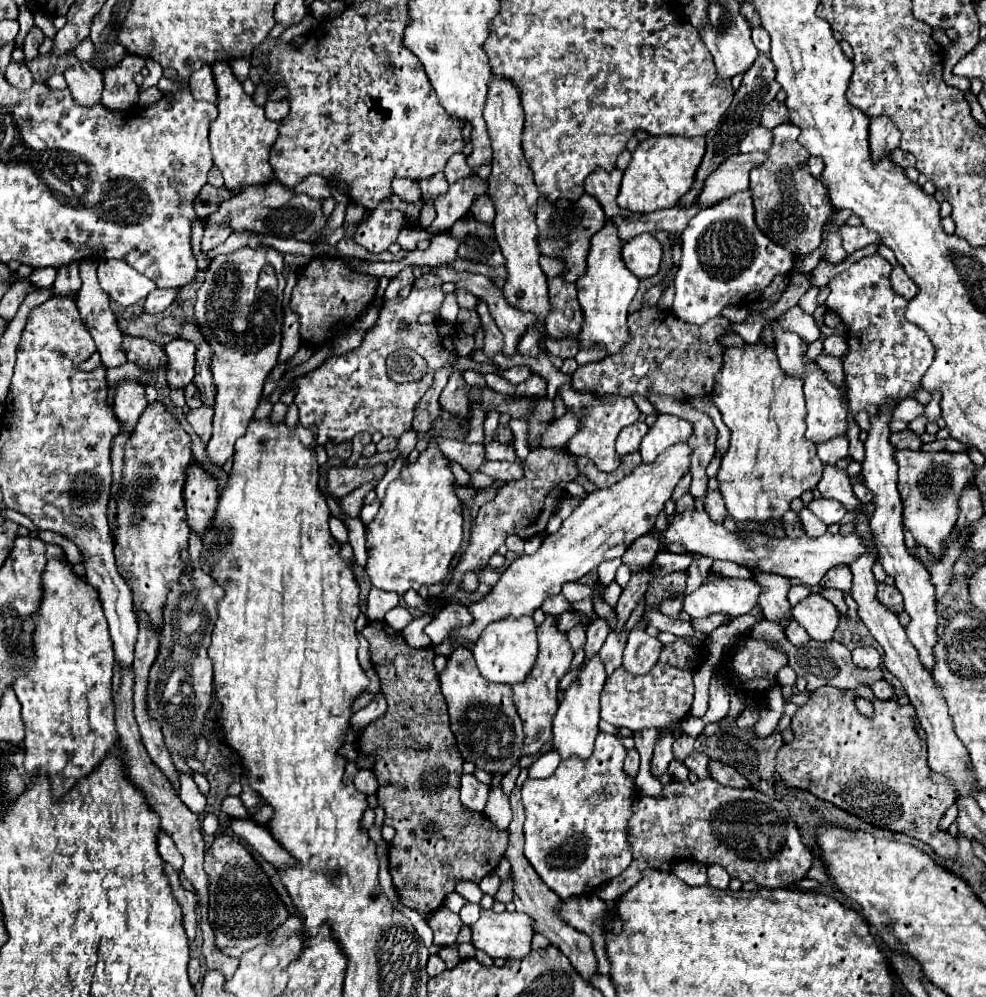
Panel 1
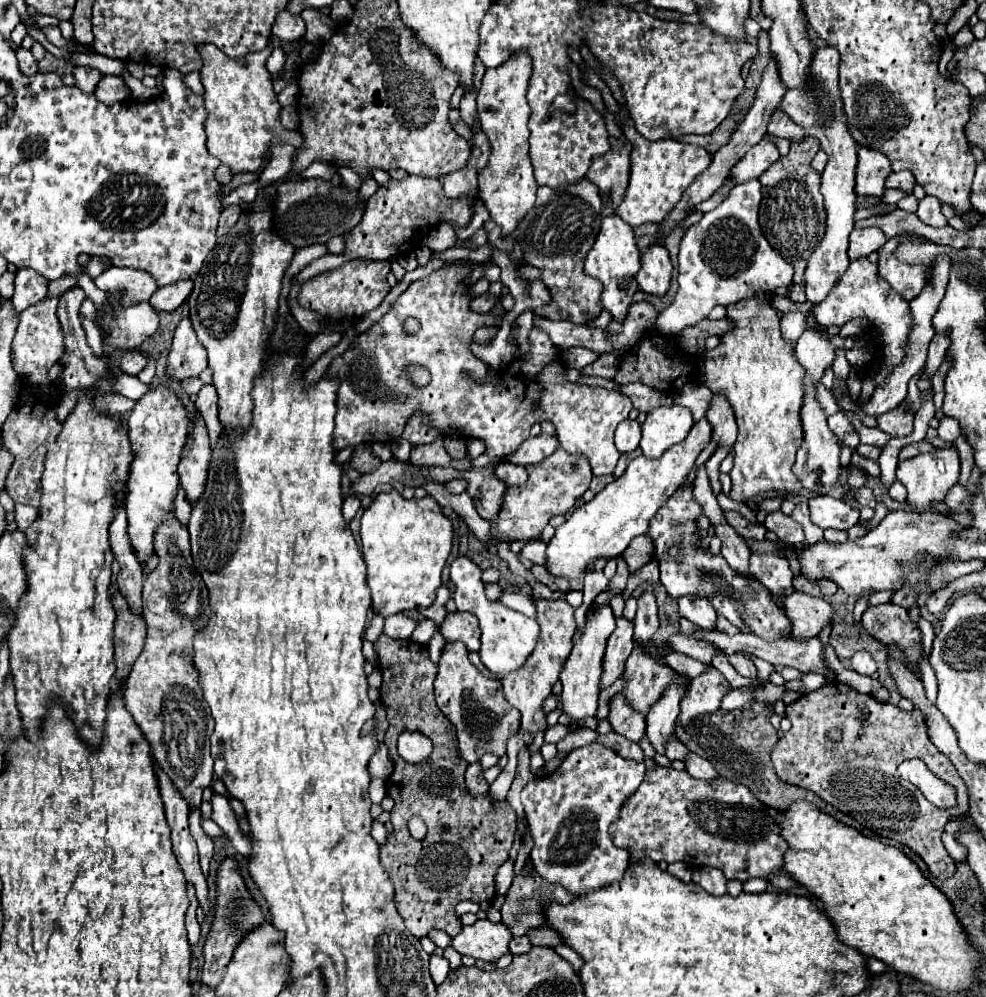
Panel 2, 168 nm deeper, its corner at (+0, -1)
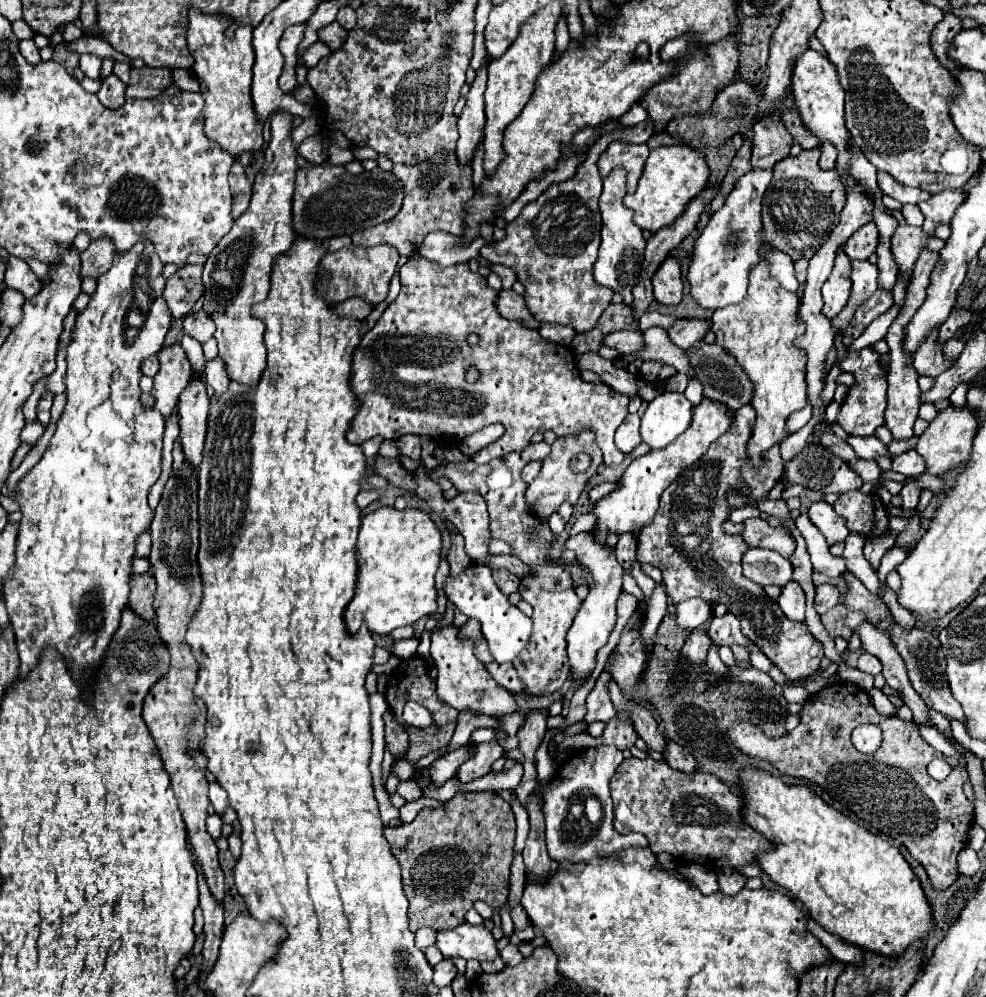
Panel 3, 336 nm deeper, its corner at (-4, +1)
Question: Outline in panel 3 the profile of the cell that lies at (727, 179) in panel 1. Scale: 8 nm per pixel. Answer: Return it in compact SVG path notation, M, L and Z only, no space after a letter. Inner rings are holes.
M777 116L759 120L753 126L751 166L757 170L773 168L775 162L789 156L791 144L793 144L793 136L787 132L787 128Z

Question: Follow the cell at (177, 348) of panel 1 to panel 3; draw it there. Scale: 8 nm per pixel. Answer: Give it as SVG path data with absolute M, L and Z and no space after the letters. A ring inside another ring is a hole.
M199 310L199 312L191 312L183 318L183 332L187 336L195 338L197 342L205 344L215 332L215 324L211 322L211 318L205 310Z

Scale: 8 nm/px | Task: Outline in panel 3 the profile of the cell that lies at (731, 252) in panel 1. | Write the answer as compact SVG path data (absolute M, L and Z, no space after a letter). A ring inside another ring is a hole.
M751 170L745 176L741 176L733 192L727 196L723 208L711 216L709 224L695 240L687 280L691 286L691 296L701 308L723 308L741 302L747 294L749 270L761 260L769 264L771 276L779 280L785 290L797 292L799 282L795 278L793 260L779 250L763 248L765 240L761 226L761 200L771 182L771 176L771 170Z

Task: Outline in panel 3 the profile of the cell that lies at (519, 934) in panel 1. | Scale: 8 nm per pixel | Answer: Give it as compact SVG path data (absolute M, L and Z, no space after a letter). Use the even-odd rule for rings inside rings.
M461 924L453 930L437 932L437 948L443 952L445 958L461 956L465 960L475 958L483 962L483 960L495 960L499 956L497 940L483 924L479 926Z

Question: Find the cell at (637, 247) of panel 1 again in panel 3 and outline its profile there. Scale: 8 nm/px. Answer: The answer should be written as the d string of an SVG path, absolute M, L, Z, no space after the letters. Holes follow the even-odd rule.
M669 256L669 260L665 260L661 268L657 268L651 282L653 282L653 294L657 302L667 304L667 306L681 302L681 292L683 292L681 270L673 256Z

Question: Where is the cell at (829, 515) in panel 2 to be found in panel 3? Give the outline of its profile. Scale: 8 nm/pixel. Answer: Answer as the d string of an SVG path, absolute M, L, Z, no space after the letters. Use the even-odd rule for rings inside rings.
M815 500L809 506L807 514L811 522L823 532L829 544L835 544L847 538L849 528L845 528L845 520L841 520L841 516L837 516L837 512L833 512L833 506L827 504L825 500Z

